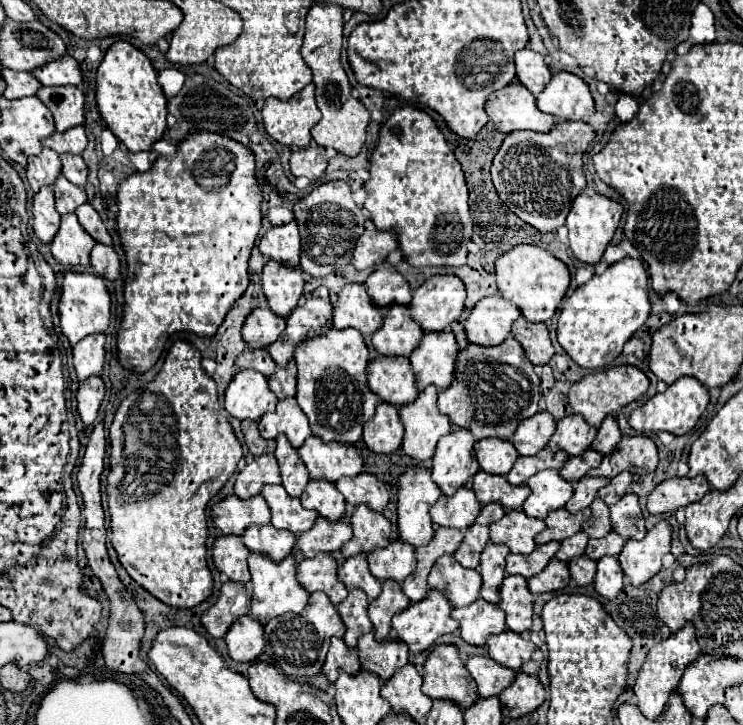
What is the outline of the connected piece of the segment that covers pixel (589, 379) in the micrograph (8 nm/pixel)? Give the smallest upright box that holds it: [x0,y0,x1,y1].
[569,365,649,429]

